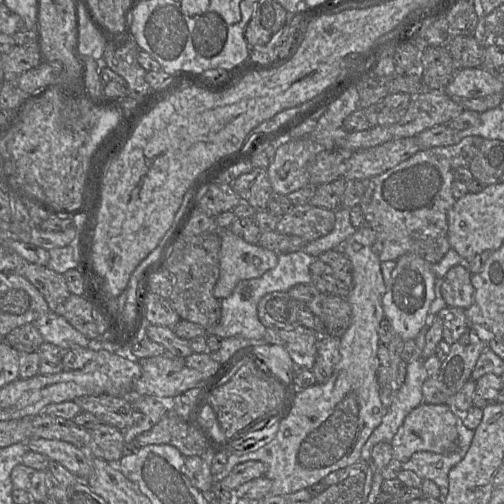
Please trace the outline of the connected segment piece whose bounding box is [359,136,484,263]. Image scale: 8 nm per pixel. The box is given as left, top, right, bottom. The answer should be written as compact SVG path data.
M467 136L453 145L421 149L406 161L367 181L367 189L359 205L366 224L376 233L373 251L381 262L396 261L405 254L415 254L429 263L436 263L451 249L448 239L448 213L456 202L451 190L453 172L458 167L469 166L483 140L480 136Z

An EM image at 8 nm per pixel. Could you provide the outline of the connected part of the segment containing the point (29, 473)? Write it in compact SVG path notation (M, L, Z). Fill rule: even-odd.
M23 463L16 465L11 472L14 489L26 491L32 502L42 502L50 495L50 477L46 471L35 470Z

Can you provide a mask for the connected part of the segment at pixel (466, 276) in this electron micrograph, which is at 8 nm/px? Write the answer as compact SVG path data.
M465 263L457 264L445 274L441 284L441 295L446 306L466 310L474 300L472 274Z

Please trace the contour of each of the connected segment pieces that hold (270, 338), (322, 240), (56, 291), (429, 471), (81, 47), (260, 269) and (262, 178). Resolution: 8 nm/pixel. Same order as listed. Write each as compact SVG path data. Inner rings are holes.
M297 325L292 329L267 328L263 342L280 345L290 355L296 370L311 370L315 364L320 336L311 329Z
M339 207L335 210L335 225L333 229L318 239L308 242L303 251L314 257L327 250L340 248L341 244L356 232L350 220L351 208Z
M28 262L18 266L12 273L26 278L42 294L50 311L61 315L61 305L71 295L63 274L47 266Z
M458 416L457 431L459 444L457 449L449 454L438 454L430 451L414 453L406 462L401 462L402 469L415 472L422 480L433 481L440 489L440 501L445 502L449 490L449 472L466 455L473 437L474 430L468 429Z
M77 2L78 54L102 61L107 42L89 20L80 2Z
M229 228L219 229L219 237L220 274L213 289L219 300L230 296L241 280L259 278L278 262L277 252L248 243Z
M253 168L249 173L240 175L231 185L241 200L247 201L257 211L266 210L273 193L267 169Z

